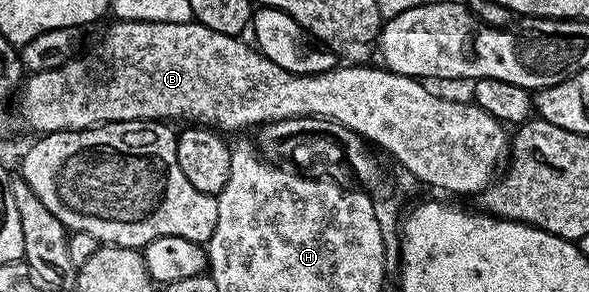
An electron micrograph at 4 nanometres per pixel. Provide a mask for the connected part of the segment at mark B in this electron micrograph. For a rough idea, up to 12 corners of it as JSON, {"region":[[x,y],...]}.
{"region":[[114,20],[16,94],[35,135],[324,118],[450,194],[507,127],[381,65],[293,74],[199,22]]}

